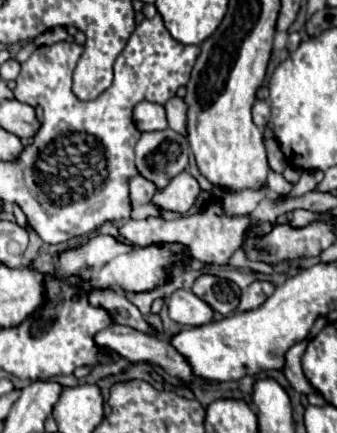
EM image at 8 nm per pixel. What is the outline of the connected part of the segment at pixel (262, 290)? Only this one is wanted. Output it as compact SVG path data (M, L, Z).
M256 280L254 284L250 284L244 292L244 296L240 298L240 306L238 312L246 312L246 310L256 310L258 306L264 304L264 300L274 293L275 286L270 282L260 282Z

